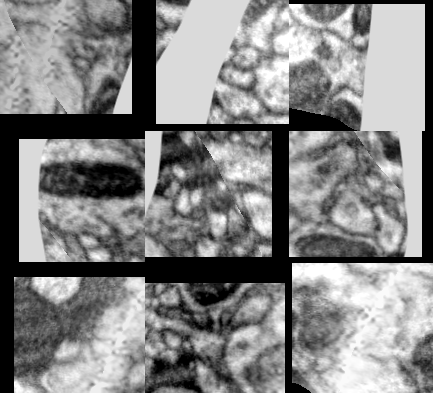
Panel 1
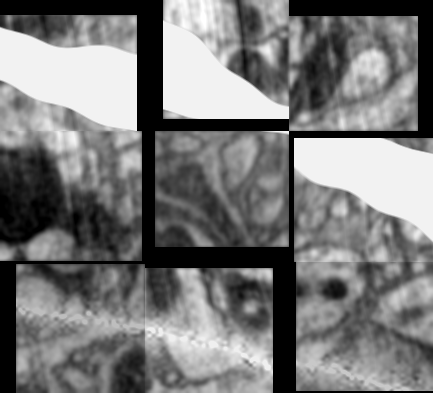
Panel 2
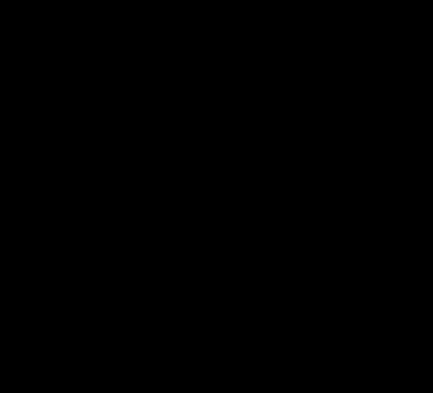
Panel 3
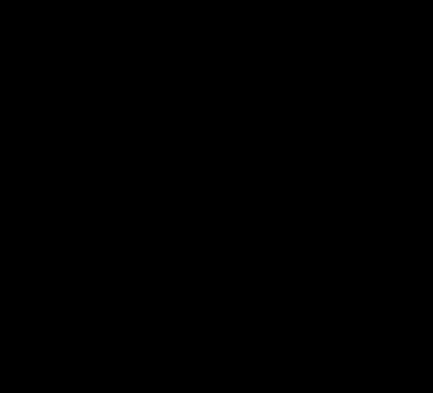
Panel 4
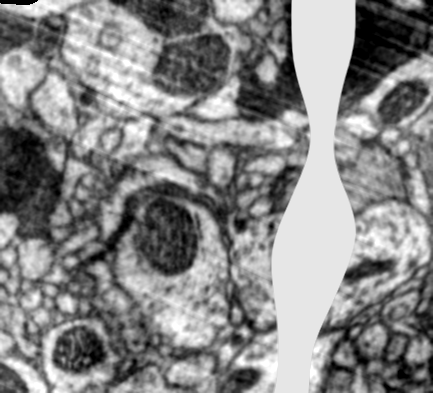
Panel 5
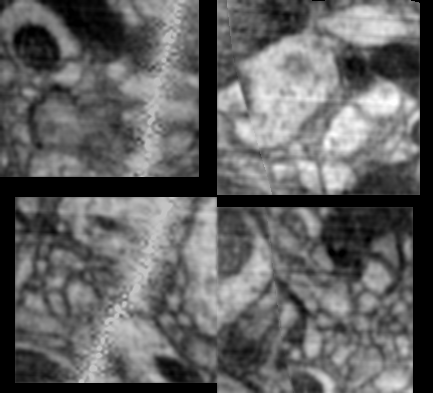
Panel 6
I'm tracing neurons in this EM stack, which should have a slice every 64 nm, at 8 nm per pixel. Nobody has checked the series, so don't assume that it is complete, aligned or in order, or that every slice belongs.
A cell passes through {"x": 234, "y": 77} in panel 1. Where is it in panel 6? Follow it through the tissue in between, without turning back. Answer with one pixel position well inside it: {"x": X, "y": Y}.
{"x": 80, "y": 295}

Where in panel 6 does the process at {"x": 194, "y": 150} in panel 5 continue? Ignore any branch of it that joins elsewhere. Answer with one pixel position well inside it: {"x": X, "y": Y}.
{"x": 179, "y": 142}

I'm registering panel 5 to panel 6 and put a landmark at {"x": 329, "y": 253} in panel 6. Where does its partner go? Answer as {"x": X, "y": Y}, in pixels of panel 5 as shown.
{"x": 50, "y": 210}

